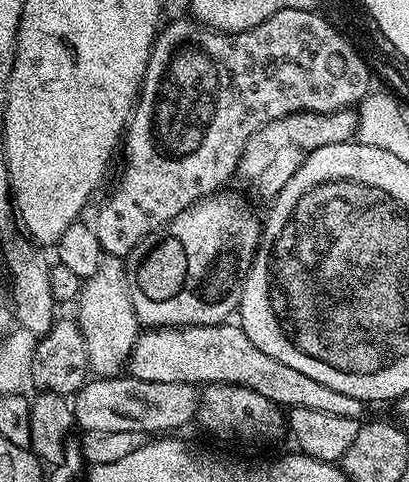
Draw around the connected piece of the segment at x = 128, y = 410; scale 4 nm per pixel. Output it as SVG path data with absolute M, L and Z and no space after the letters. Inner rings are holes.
M129 375L90 379L73 394L74 423L88 433L132 431L143 435L170 435L175 432L173 429L182 429L195 420L198 394L195 386L188 383L148 383Z

